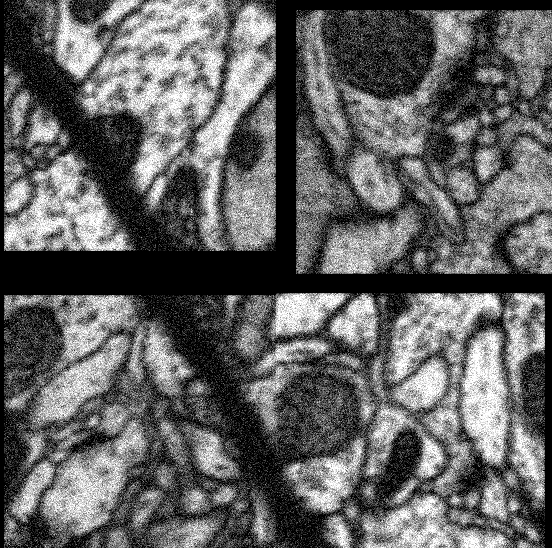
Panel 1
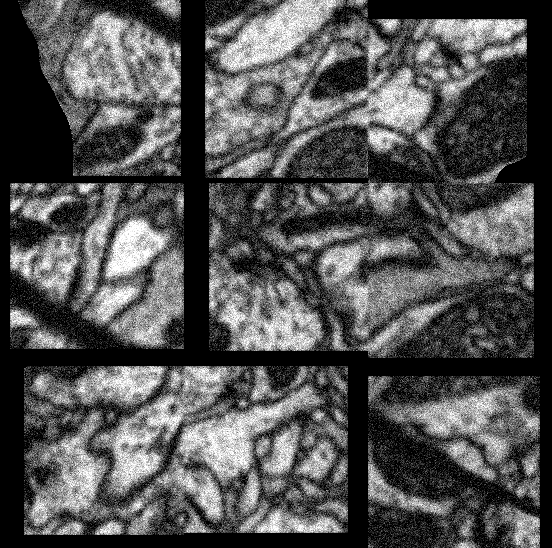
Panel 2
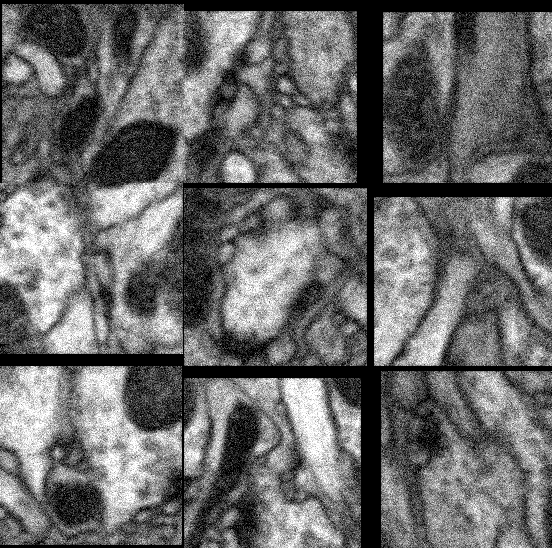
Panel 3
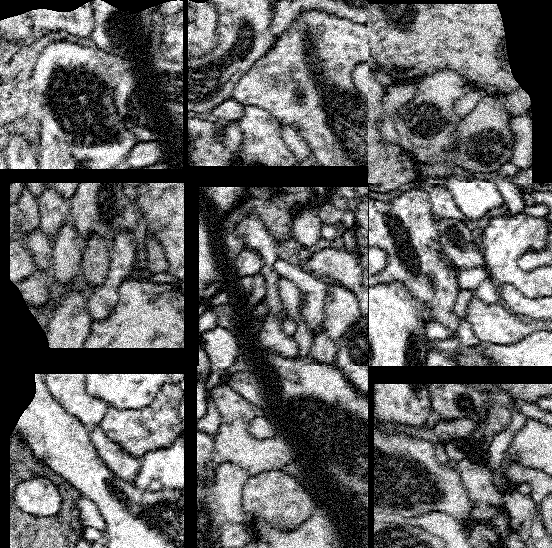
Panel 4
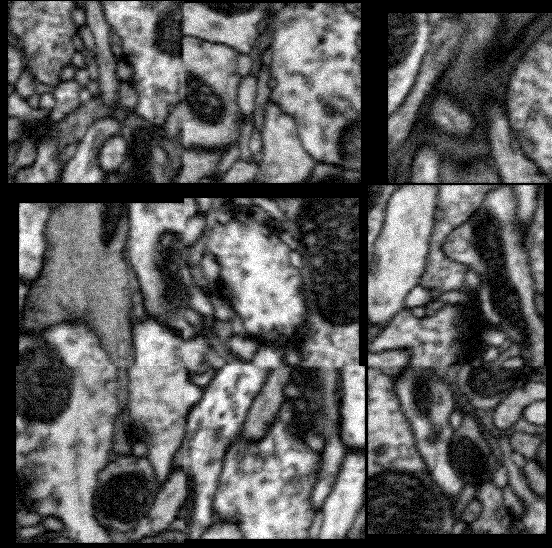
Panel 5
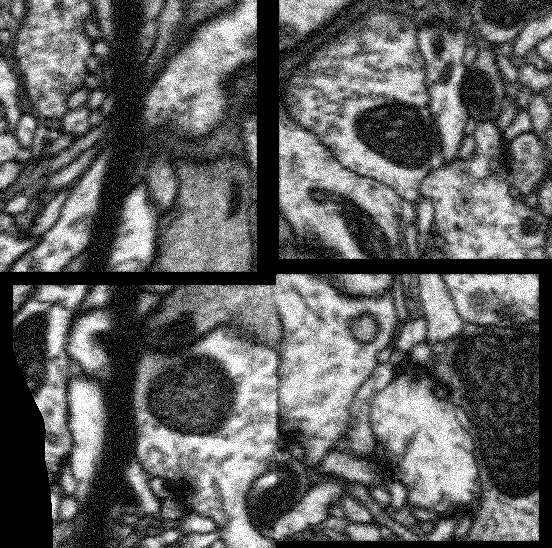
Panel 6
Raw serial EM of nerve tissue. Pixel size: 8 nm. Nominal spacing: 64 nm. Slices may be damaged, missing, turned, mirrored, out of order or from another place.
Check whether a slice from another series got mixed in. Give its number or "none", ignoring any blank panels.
4

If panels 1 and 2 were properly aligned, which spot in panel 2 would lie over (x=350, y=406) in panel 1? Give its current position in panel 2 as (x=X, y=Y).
(x=306, y=147)

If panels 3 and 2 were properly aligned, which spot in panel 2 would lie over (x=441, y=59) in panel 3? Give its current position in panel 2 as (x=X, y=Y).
(x=409, y=331)

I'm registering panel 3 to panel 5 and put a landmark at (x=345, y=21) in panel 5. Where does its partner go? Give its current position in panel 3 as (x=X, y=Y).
(x=15, y=202)

